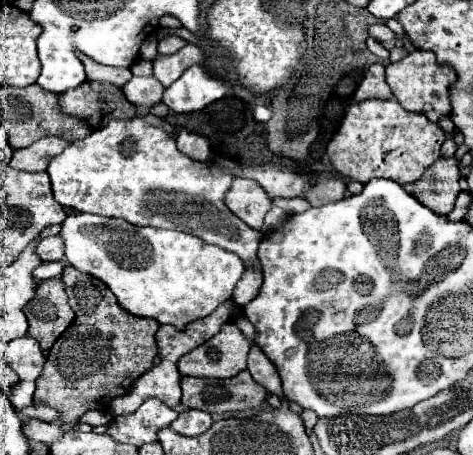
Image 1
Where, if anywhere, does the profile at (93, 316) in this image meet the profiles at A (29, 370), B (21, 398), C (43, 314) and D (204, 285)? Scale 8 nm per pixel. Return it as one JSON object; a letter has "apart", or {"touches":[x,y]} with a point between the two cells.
{"A":{"touches":[43,366]},"B":{"touches":[34,390]},"C":{"touches":[71,309]},"D":{"touches":[112,293]}}

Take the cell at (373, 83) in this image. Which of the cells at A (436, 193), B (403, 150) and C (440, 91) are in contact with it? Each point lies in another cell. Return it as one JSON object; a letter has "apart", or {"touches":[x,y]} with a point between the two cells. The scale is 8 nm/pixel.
{"A":"apart","B":{"touches":[372,98]},"C":{"touches":[386,82]}}

